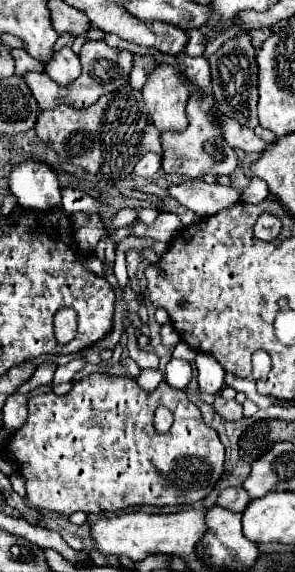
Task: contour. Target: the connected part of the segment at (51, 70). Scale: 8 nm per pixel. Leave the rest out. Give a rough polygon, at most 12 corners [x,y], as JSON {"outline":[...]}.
{"outline":[[64,47],[44,73],[58,85],[80,75],[78,55]]}

